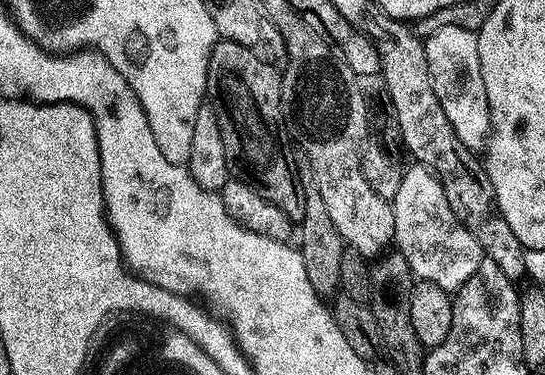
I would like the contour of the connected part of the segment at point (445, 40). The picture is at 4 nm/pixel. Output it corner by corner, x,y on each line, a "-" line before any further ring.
440,28
424,40
428,56
428,80
432,80
432,92
436,92
436,100
440,100
440,108
444,108
444,116
448,116
448,124
456,132
460,144
475,152
485,151
490,140
490,109
488,108
488,92
484,92
484,72
480,72
480,52
478,51
478,35
468,28

